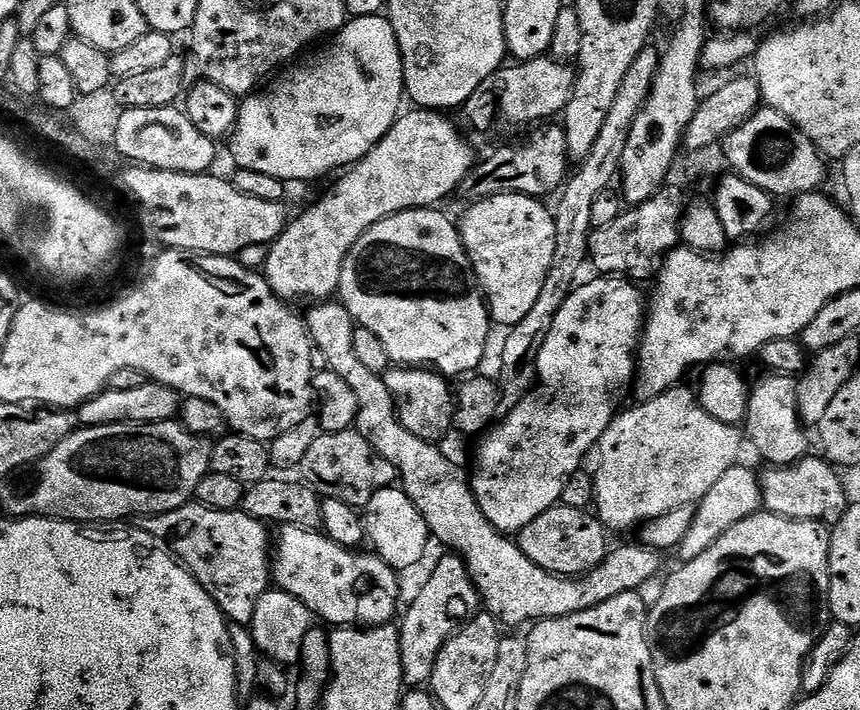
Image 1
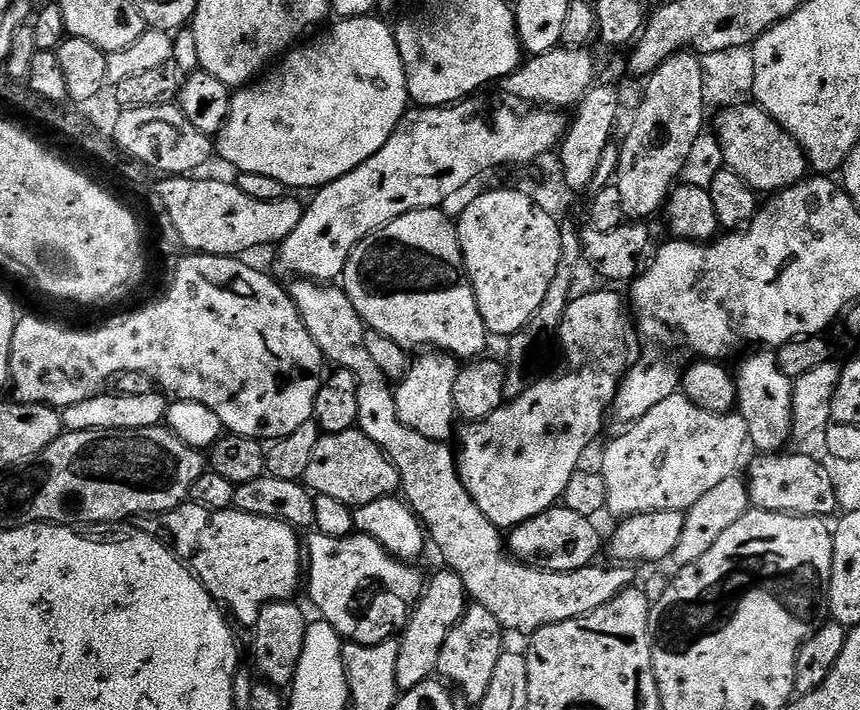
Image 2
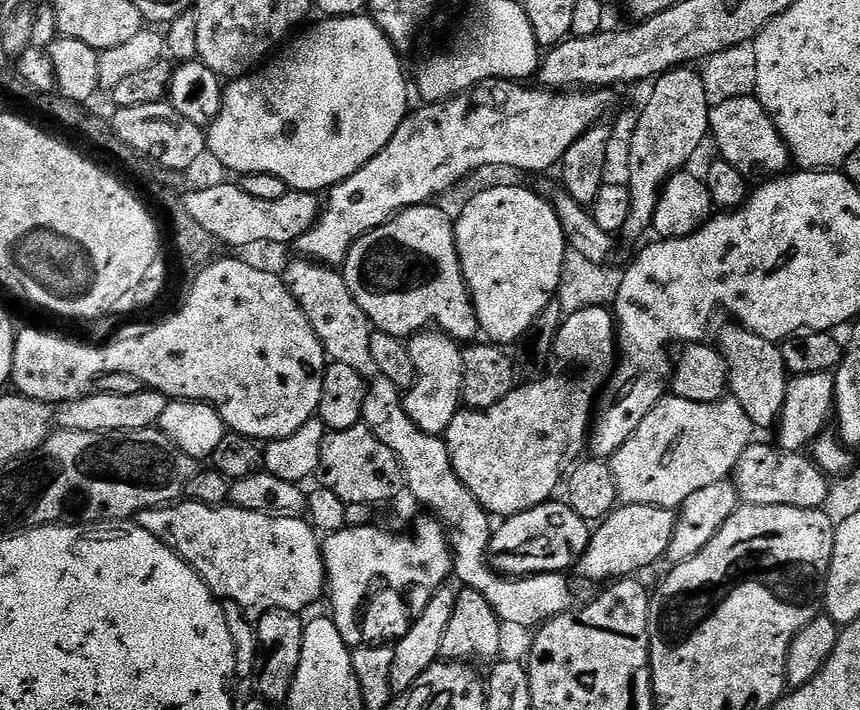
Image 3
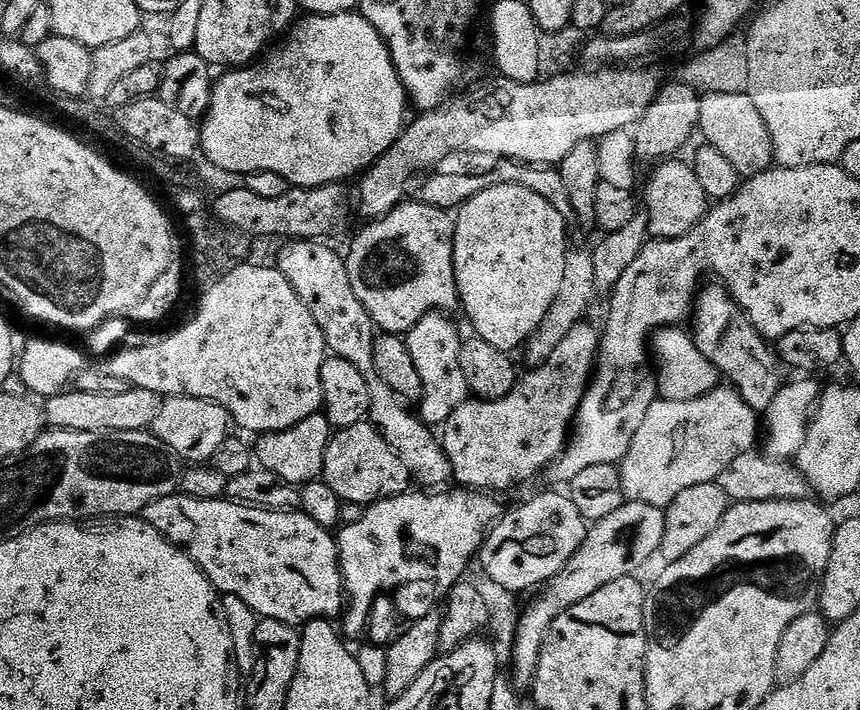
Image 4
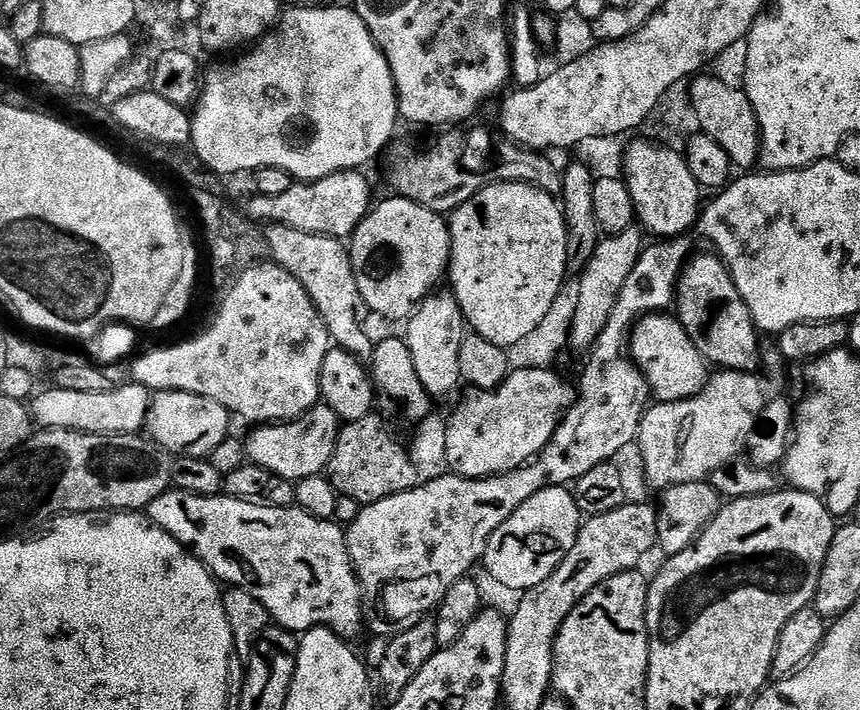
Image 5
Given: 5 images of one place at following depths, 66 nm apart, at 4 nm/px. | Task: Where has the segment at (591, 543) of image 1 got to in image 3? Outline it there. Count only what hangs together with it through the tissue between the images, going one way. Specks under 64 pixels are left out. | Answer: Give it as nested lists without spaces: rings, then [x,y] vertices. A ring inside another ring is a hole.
[[[549,502],[539,504],[517,516],[509,516],[504,524],[492,533],[492,541],[488,543],[490,563],[497,572],[505,576],[536,576],[540,572],[564,572],[579,561],[583,552],[588,549],[590,535],[589,521],[583,520],[567,503]]]

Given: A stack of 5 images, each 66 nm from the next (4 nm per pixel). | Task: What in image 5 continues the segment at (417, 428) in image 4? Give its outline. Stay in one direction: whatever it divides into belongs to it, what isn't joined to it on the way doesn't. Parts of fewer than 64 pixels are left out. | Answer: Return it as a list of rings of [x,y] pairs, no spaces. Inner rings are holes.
[[[269,224],[264,228],[271,259],[285,268],[310,294],[310,302],[318,310],[326,326],[331,343],[337,348],[361,358],[371,357],[373,337],[368,337],[370,313],[352,269],[352,254],[349,245],[335,236],[306,234],[302,230],[286,228],[281,224]]]

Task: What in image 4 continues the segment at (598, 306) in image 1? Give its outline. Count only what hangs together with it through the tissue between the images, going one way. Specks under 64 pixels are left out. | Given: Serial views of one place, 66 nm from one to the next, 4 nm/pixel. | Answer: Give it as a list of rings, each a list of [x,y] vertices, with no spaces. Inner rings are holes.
[[[588,323],[576,324],[544,364],[533,367],[529,376],[521,375],[517,379],[510,394],[497,400],[469,398],[459,404],[454,414],[450,414],[450,418],[442,426],[442,447],[448,456],[457,485],[469,490],[491,490],[501,494],[507,488],[514,487],[519,480],[532,480],[540,471],[541,475],[559,458],[568,442],[572,421],[580,410],[588,384],[594,379],[596,357],[600,355],[601,333],[597,325],[595,328]]]

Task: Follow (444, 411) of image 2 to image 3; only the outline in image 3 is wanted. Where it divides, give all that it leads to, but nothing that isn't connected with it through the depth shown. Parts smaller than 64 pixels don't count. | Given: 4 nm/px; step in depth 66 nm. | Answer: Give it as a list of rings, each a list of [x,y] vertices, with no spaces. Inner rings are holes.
[[[439,330],[416,333],[407,341],[408,353],[414,362],[416,381],[403,393],[402,399],[410,422],[431,436],[443,437],[454,422],[454,414],[462,408],[462,348],[452,337]]]

